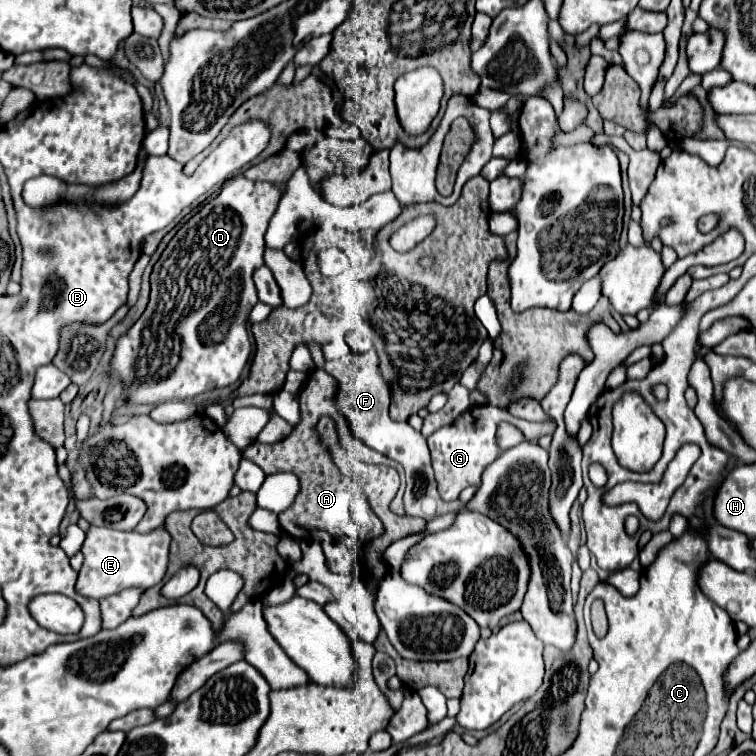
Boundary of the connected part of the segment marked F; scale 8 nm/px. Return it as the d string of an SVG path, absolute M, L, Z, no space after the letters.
M368 351L366 355L350 355L348 361L336 359L322 365L324 371L328 371L336 379L336 405L340 413L346 417L352 433L370 449L398 461L406 471L406 513L414 517L422 517L426 521L434 519L438 515L438 505L442 503L438 491L436 491L436 479L430 465L430 451L426 445L426 437L422 437L420 431L414 431L407 421L396 422L388 417L388 403L390 403L390 391L388 383L384 383L380 371L378 371L378 355L376 351Z

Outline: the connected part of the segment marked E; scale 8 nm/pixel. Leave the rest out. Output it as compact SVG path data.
M90 525L90 529L86 531L86 541L82 545L84 565L78 573L76 591L92 599L102 599L128 587L148 589L164 579L168 567L168 545L170 535L164 527L158 527L150 533L138 533Z

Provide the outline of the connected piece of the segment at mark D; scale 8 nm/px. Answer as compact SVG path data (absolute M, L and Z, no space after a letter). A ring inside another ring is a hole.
M236 175L228 179L220 193L204 203L200 211L192 215L192 219L188 219L172 237L152 269L152 291L146 311L132 325L132 329L118 339L114 351L112 375L114 381L122 381L126 385L130 403L162 403L170 399L188 399L212 389L232 385L240 379L252 351L246 321L252 307L258 303L252 273L260 265L264 265L264 233L270 217L278 207L278 201L280 191L272 183L248 181L246 177Z

